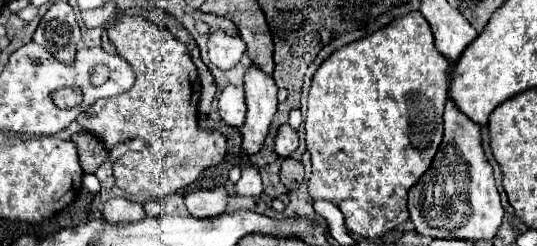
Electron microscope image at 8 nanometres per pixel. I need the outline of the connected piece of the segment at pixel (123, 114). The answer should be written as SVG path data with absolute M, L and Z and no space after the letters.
M122 16L108 28L108 38L116 46L118 54L128 60L136 72L134 86L114 98L102 98L88 106L76 122L82 130L98 136L106 146L118 144L122 140L140 138L146 142L142 152L126 152L112 164L114 182L128 194L144 194L148 198L164 198L176 190L196 182L200 173L222 162L226 154L226 138L220 132L210 132L198 126L198 100L200 100L200 82L196 76L196 66L190 60L188 48L180 44L170 32L162 30L154 22L148 22L140 16Z

